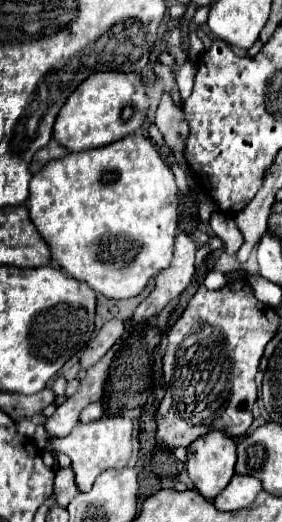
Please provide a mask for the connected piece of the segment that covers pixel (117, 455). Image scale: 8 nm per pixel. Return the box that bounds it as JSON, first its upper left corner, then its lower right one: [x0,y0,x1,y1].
[49,416,133,492]

